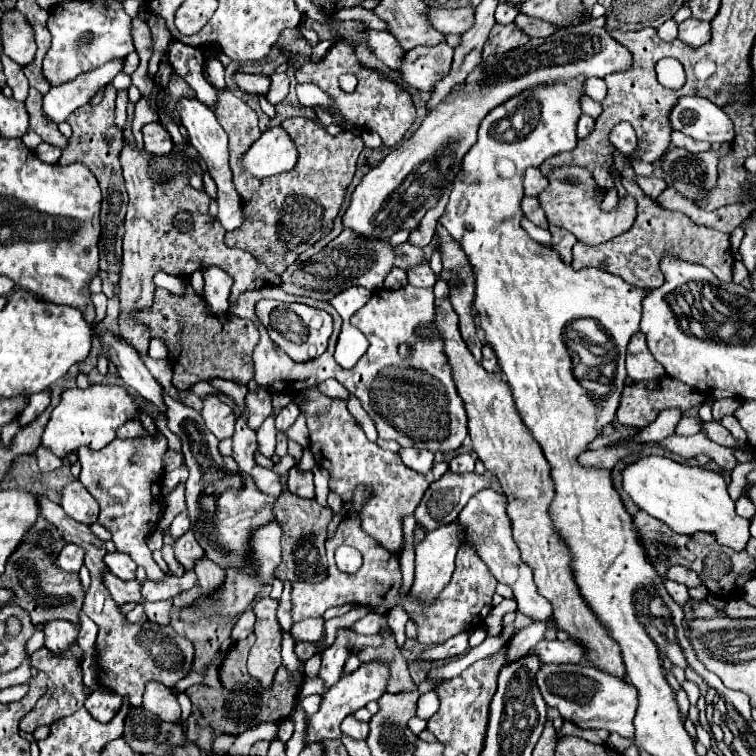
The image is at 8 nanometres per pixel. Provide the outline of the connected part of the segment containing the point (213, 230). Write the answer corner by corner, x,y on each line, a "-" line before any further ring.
126,142
120,162
122,162
122,174
126,182
128,192
128,212
124,220
124,254
122,254
122,268
120,268
120,282
116,296
120,298
120,316
118,316
118,336
128,342
130,346
144,356
148,352
150,344
150,332
146,324
140,324
136,320
136,312
142,308
150,308
154,302
156,286
152,284
152,278
156,272
189,277
196,270
204,270
208,266
218,266
224,272
228,272
234,278
230,304
236,302
236,298
254,288
262,286
280,286
282,278
274,274
270,268
266,268
262,262
258,262
252,254
228,248
224,244
224,228
218,224
218,220
212,220
208,214
210,198
206,192
198,192
190,188
188,180
192,174
200,174
202,168
198,164
190,164
190,174
176,176
168,184
156,184
148,176
148,160
152,154
146,154
144,150
138,152
134,146

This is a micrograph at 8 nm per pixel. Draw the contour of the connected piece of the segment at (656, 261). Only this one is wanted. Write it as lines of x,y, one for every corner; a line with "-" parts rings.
622,178
622,186
638,202
638,216
636,216
632,230
616,236
610,242
598,244
598,246
586,246
582,242
576,242
572,248
572,254
574,254
572,268
574,270
598,268
602,272
620,276
622,280
626,280
632,286
638,286
644,290
654,290
654,288
660,288
664,284
660,260
662,260
662,256
670,254
670,256
676,256
680,260
710,268
724,282
732,280
734,258
730,252
730,236
728,234
722,234
722,232
706,228
706,226
698,226
684,212
670,212
670,210
660,208
652,198
648,198
638,188
638,184
634,180

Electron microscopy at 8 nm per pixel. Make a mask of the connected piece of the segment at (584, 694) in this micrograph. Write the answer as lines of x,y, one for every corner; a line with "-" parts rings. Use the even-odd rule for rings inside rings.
542,664
542,668
538,670
538,676
534,678
536,678
538,690
542,692
544,702
550,708
556,708
564,720
578,726
576,728
564,722
562,728
558,730
558,738
574,736
593,744
604,745
608,741
609,732
618,732
624,738
634,736
632,718
638,708
638,692
630,682
624,682
616,676
608,676
606,672
590,664

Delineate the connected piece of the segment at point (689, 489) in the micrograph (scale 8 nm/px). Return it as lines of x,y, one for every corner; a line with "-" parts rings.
648,456
630,464
624,472
624,490
632,500
648,512
652,518
668,524
674,532
692,536
696,532
708,532
718,544
736,552
744,550
750,540
750,520
740,518
734,510
734,500
728,494
724,478
702,466
678,464
664,456

